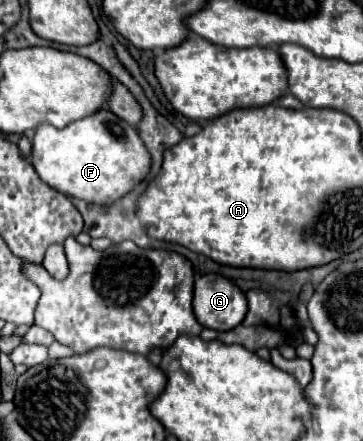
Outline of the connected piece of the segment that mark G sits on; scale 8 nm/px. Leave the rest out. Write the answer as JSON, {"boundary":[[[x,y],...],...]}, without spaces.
{"boundary":[[[203,274],[195,280],[193,312],[199,324],[217,332],[239,326],[247,314],[247,298],[239,286],[221,274]]]}

